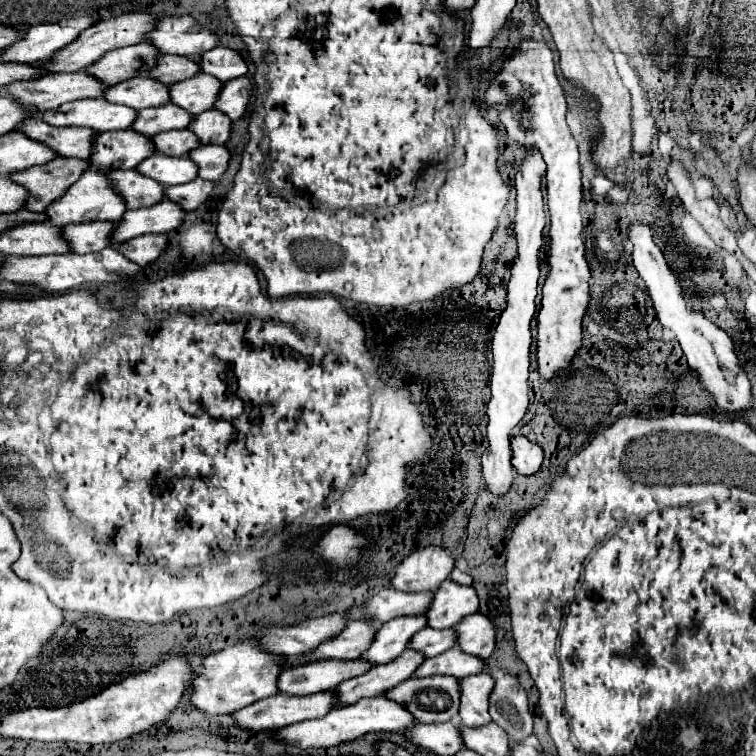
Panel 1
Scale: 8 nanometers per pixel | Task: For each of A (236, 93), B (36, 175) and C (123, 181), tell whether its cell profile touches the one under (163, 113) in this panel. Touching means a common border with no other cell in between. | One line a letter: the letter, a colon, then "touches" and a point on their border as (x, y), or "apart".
A: apart
B: apart
C: apart

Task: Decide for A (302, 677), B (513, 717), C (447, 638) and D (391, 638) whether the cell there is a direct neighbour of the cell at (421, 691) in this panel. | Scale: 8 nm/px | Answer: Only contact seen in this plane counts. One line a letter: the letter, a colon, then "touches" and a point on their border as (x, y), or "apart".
A: apart
B: apart
C: apart
D: apart

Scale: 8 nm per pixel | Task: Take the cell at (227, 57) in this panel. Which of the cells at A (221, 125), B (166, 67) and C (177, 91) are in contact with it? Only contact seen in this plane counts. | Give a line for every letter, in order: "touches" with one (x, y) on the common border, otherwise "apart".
A: apart
B: touches (197, 64)
C: touches (211, 76)

